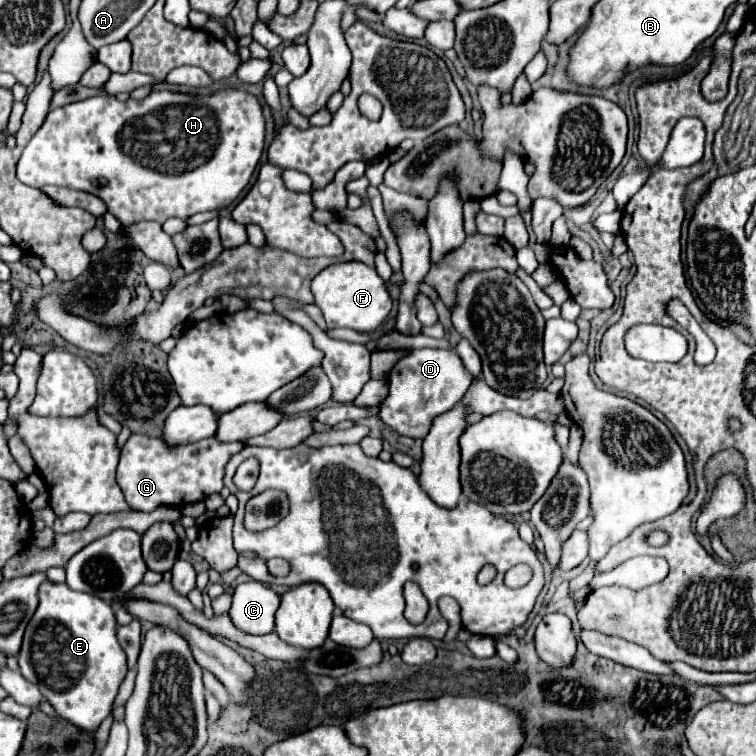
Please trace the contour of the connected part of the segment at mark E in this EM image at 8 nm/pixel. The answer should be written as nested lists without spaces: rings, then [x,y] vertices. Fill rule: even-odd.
[[[42,583],[40,605],[30,619],[22,649],[18,653],[20,673],[38,683],[42,697],[70,723],[96,731],[110,715],[118,687],[128,671],[126,653],[116,639],[116,617],[112,605],[90,593],[72,591],[56,583]]]

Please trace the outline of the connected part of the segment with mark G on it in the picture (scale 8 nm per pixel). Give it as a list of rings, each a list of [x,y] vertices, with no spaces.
[[[130,435],[122,447],[118,463],[118,485],[126,501],[140,511],[154,511],[162,505],[182,507],[186,503],[204,501],[224,487],[224,467],[232,455],[242,449],[242,443],[224,443],[208,437],[188,445],[168,445],[162,439],[148,435]]]

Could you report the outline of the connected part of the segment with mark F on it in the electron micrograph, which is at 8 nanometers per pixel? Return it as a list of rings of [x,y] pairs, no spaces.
[[[360,261],[336,263],[320,271],[312,281],[312,295],[330,329],[348,327],[360,333],[372,333],[386,321],[392,309],[392,297],[386,289],[386,283],[374,267],[368,267]]]

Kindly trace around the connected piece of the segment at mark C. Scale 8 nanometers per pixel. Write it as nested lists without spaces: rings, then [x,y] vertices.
[[[258,581],[236,587],[230,617],[238,629],[250,635],[266,635],[274,631],[274,613],[280,607],[280,595]]]

